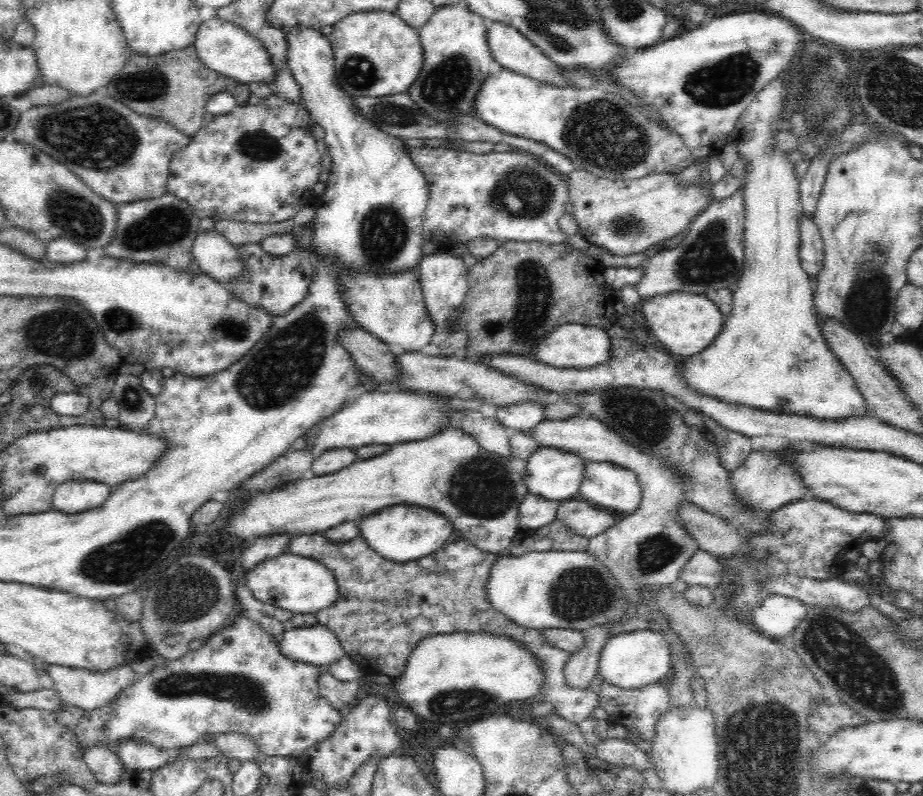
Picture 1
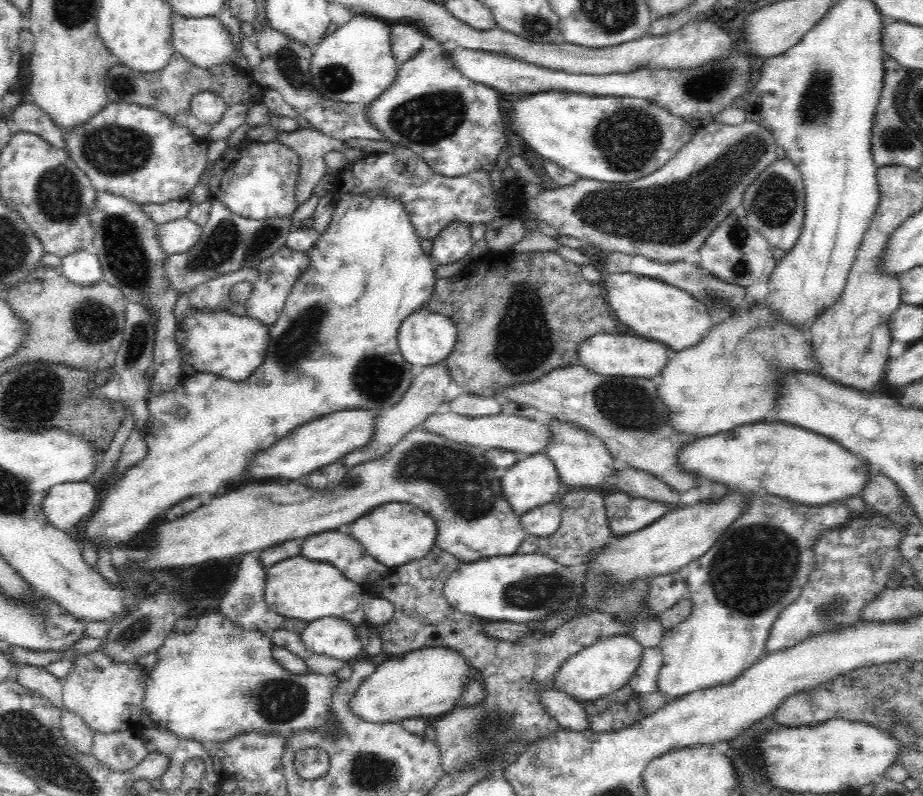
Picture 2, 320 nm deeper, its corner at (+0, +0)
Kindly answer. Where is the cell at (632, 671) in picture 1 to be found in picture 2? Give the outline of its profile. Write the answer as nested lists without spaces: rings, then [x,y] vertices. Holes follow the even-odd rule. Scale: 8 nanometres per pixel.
[[[612,635],[610,638],[600,639],[560,666],[554,678],[554,686],[579,703],[613,694],[626,685],[629,677],[636,672],[642,658],[642,648],[635,638],[628,635]]]

